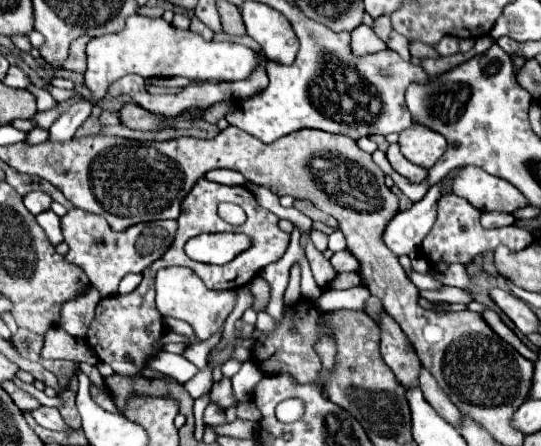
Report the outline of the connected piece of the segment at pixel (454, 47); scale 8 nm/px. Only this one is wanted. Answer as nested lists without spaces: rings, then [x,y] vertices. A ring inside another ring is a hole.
[[[443,37],[441,43],[435,47],[441,55],[455,55],[459,53],[459,43],[455,37]]]

